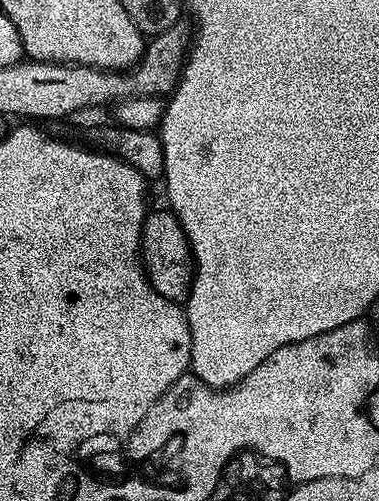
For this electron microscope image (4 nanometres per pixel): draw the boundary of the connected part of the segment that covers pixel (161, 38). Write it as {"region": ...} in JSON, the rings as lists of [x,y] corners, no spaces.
{"region":[[[180,19],[168,31],[154,34],[143,50],[134,71],[102,70],[85,68],[84,71],[84,105],[87,109],[99,105],[123,102],[132,97],[165,97],[173,93],[175,85],[183,71],[186,52],[190,46],[191,27],[186,20]]]}

